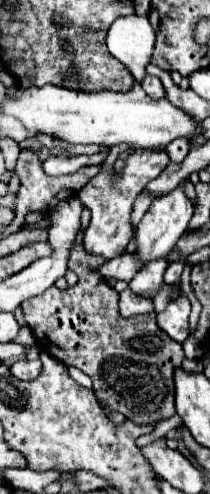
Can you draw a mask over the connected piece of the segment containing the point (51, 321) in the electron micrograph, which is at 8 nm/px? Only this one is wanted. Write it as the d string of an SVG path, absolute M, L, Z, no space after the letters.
M83 207L83 215L81 215L81 231L77 233L77 239L73 243L71 255L69 255L69 269L73 269L79 275L79 281L73 287L57 289L55 285L49 287L49 291L27 299L25 303L21 303L23 313L25 313L25 321L31 327L37 345L47 351L49 355L53 355L55 359L59 359L65 365L73 365L77 369L81 369L83 373L87 373L93 379L93 391L95 395L111 409L111 411L119 411L123 413L129 421L137 423L137 425L155 425L161 419L169 419L175 415L175 387L173 387L173 369L181 365L183 361L183 347L173 341L169 335L161 335L161 329L157 327L157 313L145 313L145 315L137 315L137 317L121 317L119 313L119 293L107 285L105 277L99 275L97 267L101 267L103 263L107 263L107 259L103 259L101 255L93 255L87 253L83 247L83 231L87 227L91 219L91 213L87 207Z

